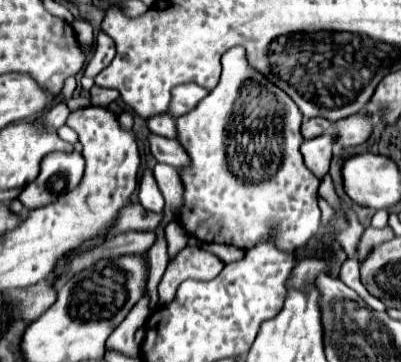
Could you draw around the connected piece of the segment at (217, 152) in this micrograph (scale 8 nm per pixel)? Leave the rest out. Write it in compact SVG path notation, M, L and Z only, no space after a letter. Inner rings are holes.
M232 47L222 57L220 83L186 115L176 119L176 141L190 157L190 165L180 169L178 175L184 185L184 203L178 209L178 223L192 237L206 243L226 243L240 249L250 249L260 243L272 227L278 229L276 245L280 249L302 247L320 229L318 209L318 185L316 175L304 165L300 145L304 141L300 133L302 113L296 103L276 85L268 83L254 69L248 69L244 61L244 49ZM238 173L274 173L258 183L244 181Z

